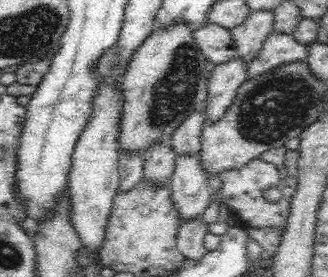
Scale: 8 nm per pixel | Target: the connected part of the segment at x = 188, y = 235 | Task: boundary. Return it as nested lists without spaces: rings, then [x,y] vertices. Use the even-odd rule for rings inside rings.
[[[202,216],[182,221],[177,231],[176,246],[186,258],[201,259],[208,252],[204,246],[207,232],[208,225]]]

